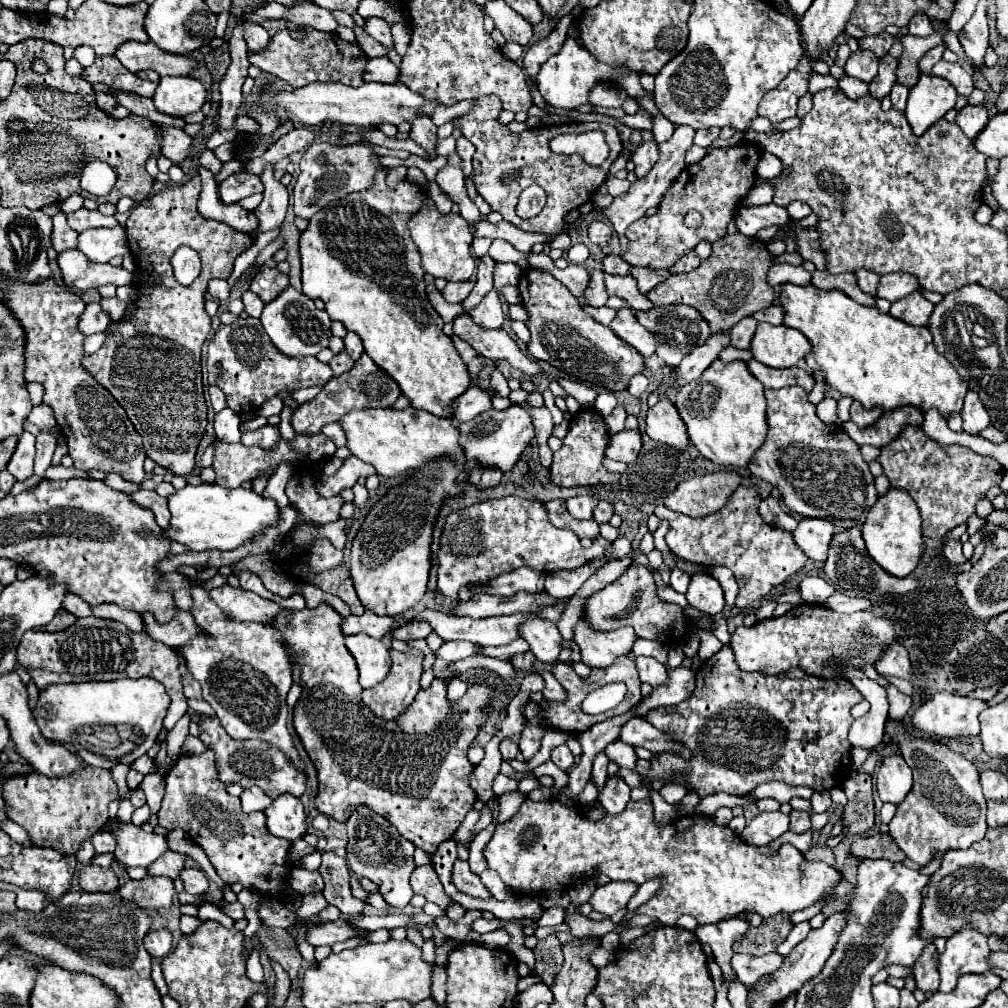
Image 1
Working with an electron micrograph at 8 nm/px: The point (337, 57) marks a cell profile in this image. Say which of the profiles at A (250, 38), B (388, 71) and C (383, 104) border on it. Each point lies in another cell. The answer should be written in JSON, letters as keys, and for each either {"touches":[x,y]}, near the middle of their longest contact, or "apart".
{"A":{"touches":[262,47]},"B":{"touches":[363,70]},"C":{"touches":[328,82]}}

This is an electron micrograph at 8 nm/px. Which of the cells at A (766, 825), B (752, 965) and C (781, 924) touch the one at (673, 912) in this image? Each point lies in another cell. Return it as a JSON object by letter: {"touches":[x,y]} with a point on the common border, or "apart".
{"A":{"touches":[747,842]},"B":"apart","C":{"touches":[776,914]}}

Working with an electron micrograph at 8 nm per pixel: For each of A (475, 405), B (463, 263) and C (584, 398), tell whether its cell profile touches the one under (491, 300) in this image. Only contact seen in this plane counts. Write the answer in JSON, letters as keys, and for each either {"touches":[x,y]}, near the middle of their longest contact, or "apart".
{"A":"apart","B":"apart","C":"apart"}

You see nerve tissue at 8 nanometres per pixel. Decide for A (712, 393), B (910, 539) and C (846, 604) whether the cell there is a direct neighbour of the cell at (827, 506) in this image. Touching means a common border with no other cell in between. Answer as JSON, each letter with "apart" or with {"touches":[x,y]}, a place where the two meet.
{"A":{"touches":[767,425]},"B":{"touches":[869,510]},"C":"apart"}

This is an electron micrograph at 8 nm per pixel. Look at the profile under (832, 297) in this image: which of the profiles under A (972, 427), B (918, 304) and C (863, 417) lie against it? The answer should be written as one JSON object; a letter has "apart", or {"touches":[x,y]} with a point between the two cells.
{"A":{"touches":[963,400]},"B":{"touches":[907,322]},"C":{"touches":[868,408]}}

